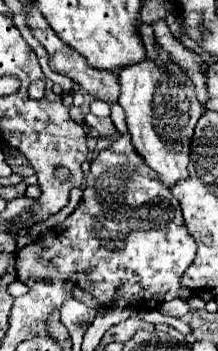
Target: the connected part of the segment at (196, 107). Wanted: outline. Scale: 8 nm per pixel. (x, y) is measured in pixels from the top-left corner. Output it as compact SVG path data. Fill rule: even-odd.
M156 44L156 52L158 52L158 58L162 60L162 64L156 64L156 60L146 58L144 62L136 62L132 66L124 66L124 68L116 70L118 82L120 82L118 104L126 112L126 122L128 122L128 130L130 130L134 148L138 150L138 154L144 156L148 166L160 174L162 182L166 186L172 186L176 180L188 176L186 166L188 166L190 140L192 140L192 134L194 134L194 126L196 126L196 122L202 114L202 104L196 98L196 86L190 80L188 72L182 66L178 66L160 44Z

